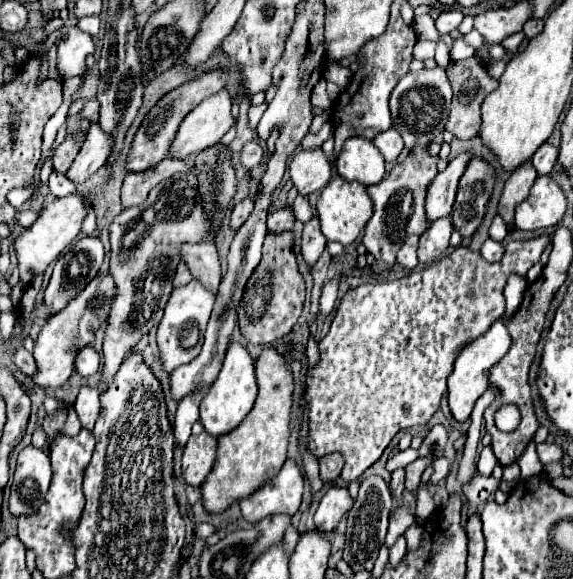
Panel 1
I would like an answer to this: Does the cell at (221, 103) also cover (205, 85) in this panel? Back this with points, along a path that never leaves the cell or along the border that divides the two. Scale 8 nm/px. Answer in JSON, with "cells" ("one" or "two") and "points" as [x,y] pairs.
{"cells":"two","points":[[170,156],[169,147],[172,145],[173,137],[176,137],[176,132],[184,118],[200,102],[224,89]]}

